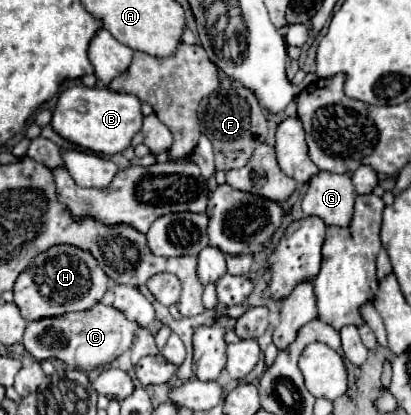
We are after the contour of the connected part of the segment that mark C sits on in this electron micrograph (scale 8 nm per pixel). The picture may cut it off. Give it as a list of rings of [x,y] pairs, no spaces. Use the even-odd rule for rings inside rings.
[[[97,303],[89,311],[75,311],[71,315],[31,321],[23,335],[23,347],[37,361],[57,357],[73,369],[91,371],[99,365],[109,365],[115,357],[123,355],[133,345],[135,331],[137,331],[135,323],[125,319],[125,315],[121,311],[117,311],[115,307]]]

